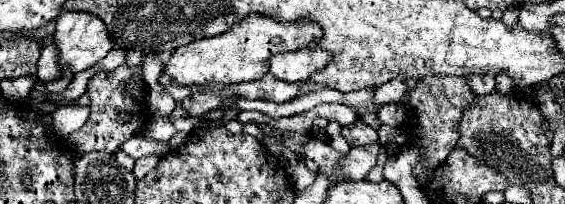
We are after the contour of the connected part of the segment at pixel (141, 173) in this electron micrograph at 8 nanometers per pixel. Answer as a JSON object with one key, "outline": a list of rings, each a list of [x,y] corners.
{"outline":[[[146,156],[146,158],[136,160],[136,166],[134,166],[134,174],[136,174],[136,178],[138,178],[138,180],[144,178],[156,164],[158,164],[158,158],[156,158],[156,156]]]}

